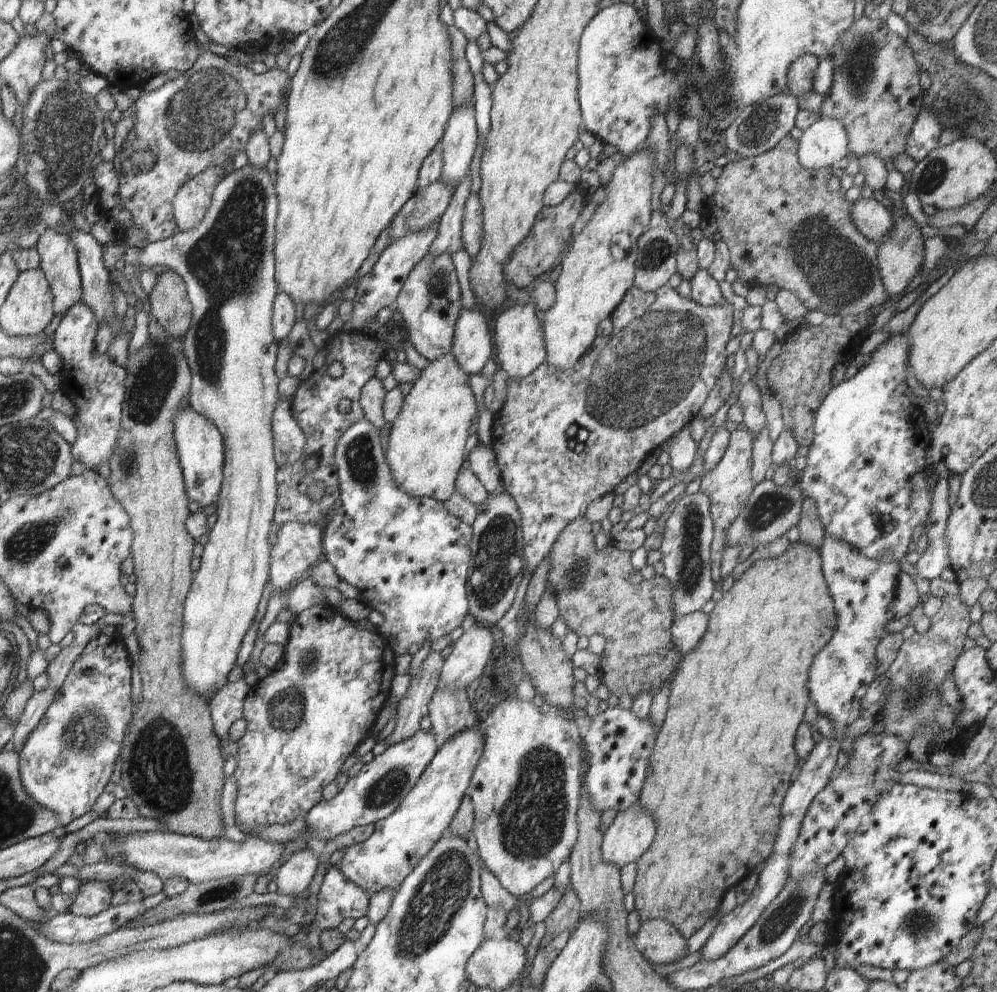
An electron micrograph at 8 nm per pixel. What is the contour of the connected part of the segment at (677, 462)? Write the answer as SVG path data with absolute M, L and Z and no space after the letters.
M689 425L674 434L670 440L672 440L672 444L666 452L670 456L669 464L674 470L671 476L678 476L678 474L682 474L682 471L687 471L695 462L698 445L692 438Z

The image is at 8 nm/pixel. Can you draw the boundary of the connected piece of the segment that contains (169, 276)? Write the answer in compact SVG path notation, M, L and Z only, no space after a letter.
M167 267L157 280L154 287L150 288L150 314L166 334L172 338L183 338L191 326L192 315L184 280Z

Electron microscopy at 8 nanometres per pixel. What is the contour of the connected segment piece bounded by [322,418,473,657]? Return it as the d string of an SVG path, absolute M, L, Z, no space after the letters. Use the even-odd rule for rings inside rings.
M362 418L340 436L335 449L335 466L340 486L342 508L324 526L323 553L338 577L360 593L359 602L378 611L385 618L377 628L385 638L396 638L395 657L407 654L410 644L433 642L462 626L468 615L466 580L470 567L470 525L454 518L443 504L430 498L410 498L396 488L390 466L381 448L380 428Z

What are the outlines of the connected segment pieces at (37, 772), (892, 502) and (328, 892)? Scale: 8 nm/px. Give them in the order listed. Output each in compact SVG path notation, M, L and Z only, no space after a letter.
M117 632L110 634L109 636L101 635L99 638L94 638L94 640L90 640L88 645L82 650L82 654L76 658L70 673L67 675L67 678L64 680L62 687L56 692L56 696L54 696L54 700L52 700L52 704L46 710L46 714L42 716L42 720L40 720L40 724L36 726L35 730L30 732L29 738L26 738L26 744L22 747L22 750L18 751L19 754L19 774L20 780L22 782L22 786L32 800L40 808L44 808L44 810L50 810L56 818L58 818L58 824L60 826L66 827L74 820L84 816L91 810L93 810L94 804L100 797L100 795L105 792L104 788L111 781L112 773L114 772L115 762L118 756L121 754L121 750L123 748L123 741L126 737L126 730L130 725L131 719L133 718L133 702L131 698L131 675L132 675L132 666L133 662L131 660L131 655L127 650L127 646L125 645L124 638L120 636Z
M906 332L892 334L888 340L882 342L874 352L871 353L873 359L864 367L858 370L858 373L850 380L843 380L834 386L825 400L822 402L818 412L816 412L814 422L814 439L810 446L810 452L806 457L806 468L800 472L797 485L802 491L803 496L808 496L810 500L814 500L817 514L822 524L822 528L826 535L832 536L834 540L846 542L850 548L854 548L856 552L860 552L862 556L870 558L870 560L894 560L896 564L907 555L908 545L912 540L915 530L924 531L926 528L926 520L930 520L930 504L932 504L932 492L934 486L929 483L929 479L935 472L935 466L927 464L925 452L930 446L931 434L926 428L924 416L920 407L912 402L912 390L906 384L906 376L910 371L908 364L908 348L910 348L910 340Z
M336 866L327 870L324 882L318 890L313 924L320 930L336 929L346 918L355 921L367 915L368 894L364 888L346 880Z

